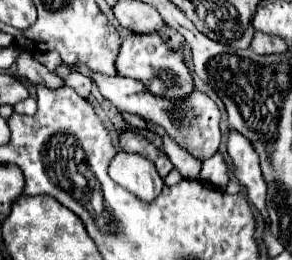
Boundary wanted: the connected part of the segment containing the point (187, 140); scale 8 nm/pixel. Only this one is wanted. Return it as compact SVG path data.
M73 63L71 65L75 71L79 71L81 75L89 77L101 91L101 95L105 99L109 99L117 109L121 111L129 111L129 113L137 113L139 117L153 117L153 121L157 121L157 125L161 125L163 129L167 129L167 133L171 133L171 137L183 145L185 149L189 149L189 153L193 153L199 161L209 159L213 153L217 153L219 149L219 141L221 141L221 131L219 131L219 109L215 105L215 101L211 101L205 93L201 91L193 91L189 95L189 101L183 101L181 105L173 105L169 99L163 97L153 97L145 85L141 85L139 81L115 75L101 75L97 71L91 71L85 63Z

